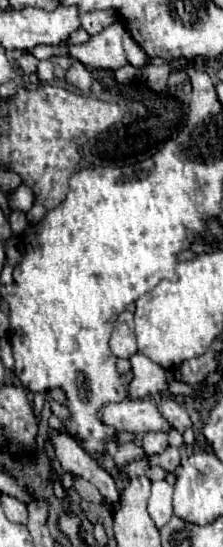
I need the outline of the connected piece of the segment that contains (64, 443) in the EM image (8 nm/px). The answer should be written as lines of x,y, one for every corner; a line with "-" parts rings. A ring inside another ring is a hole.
58,432
52,436
52,446
56,452
56,458
62,466
62,470
72,472
76,476
82,476
84,480
92,482
100,494
106,498
106,506
112,510
112,504
118,498
118,490
116,484
112,480
112,476
100,468
80,446
74,438
70,438
66,432

